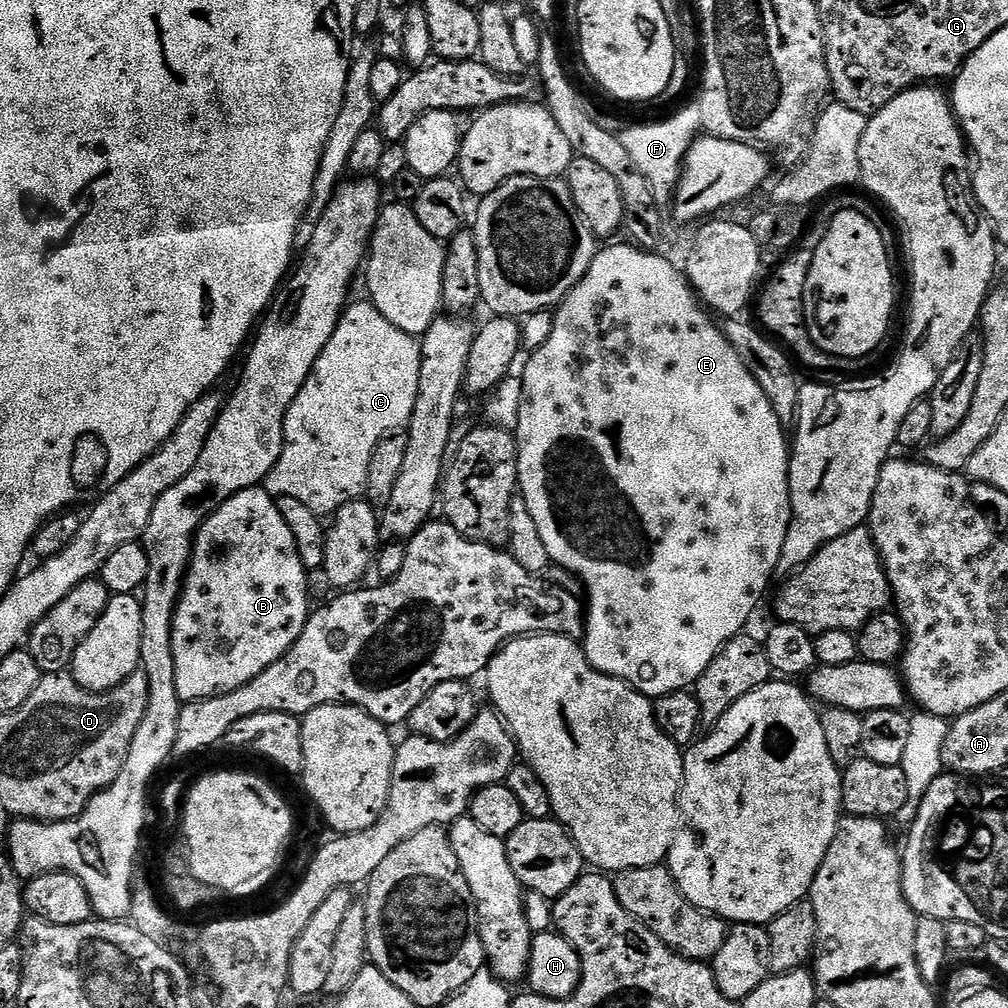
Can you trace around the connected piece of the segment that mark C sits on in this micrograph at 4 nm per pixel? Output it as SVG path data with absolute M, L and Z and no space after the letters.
M361 298L357 304L355 302L349 303L341 315L340 325L334 330L330 342L326 342L322 354L314 362L314 366L310 370L302 390L298 390L298 398L294 398L294 402L288 407L288 413L284 419L282 454L278 458L274 470L270 470L270 474L264 479L262 485L264 491L271 494L273 498L282 496L298 498L298 502L306 502L306 506L310 506L310 510L314 510L314 514L321 518L331 517L339 508L346 506L346 502L361 499L365 495L366 474L370 470L370 458L374 454L374 450L384 437L407 429L410 418L414 414L414 402L418 398L419 373L420 340L402 330L398 330L398 326L393 326L390 322L386 322L386 318L382 318L382 314L378 314L378 310L367 299Z

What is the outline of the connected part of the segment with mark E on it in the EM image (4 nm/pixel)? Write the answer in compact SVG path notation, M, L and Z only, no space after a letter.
M631 243L628 244L612 244L609 248L601 247L597 251L594 262L590 262L590 270L586 270L583 278L573 286L570 294L555 309L550 338L546 338L546 342L541 348L535 349L529 355L532 357L529 358L528 365L525 366L524 372L522 371L520 376L522 406L518 410L518 426L514 430L514 435L518 446L518 474L520 475L518 492L524 497L526 506L530 510L530 518L534 518L534 522L538 526L538 534L546 546L546 554L550 554L552 564L555 567L558 566L565 568L568 572L573 572L584 583L584 588L588 591L588 608L586 607L584 635L582 637L582 647L586 658L602 674L624 680L642 695L655 698L671 692L683 692L695 685L696 680L706 670L706 666L710 666L710 662L714 662L714 658L722 650L724 643L730 638L741 635L747 629L744 627L747 626L752 611L759 606L760 599L763 598L764 591L767 590L772 576L777 575L776 567L780 561L782 546L786 542L786 534L792 521L792 503L788 489L790 440L789 437L784 437L785 425L780 423L778 414L774 414L774 406L770 406L770 398L766 398L766 394L762 390L762 386L758 386L754 374L750 374L750 370L746 370L746 366L738 358L734 346L730 346L725 330L716 328L715 322L711 320L713 317L709 315L700 297L696 295L695 288L689 284L687 275L681 269L679 272L666 257L656 256L660 254L655 251L633 246Z

